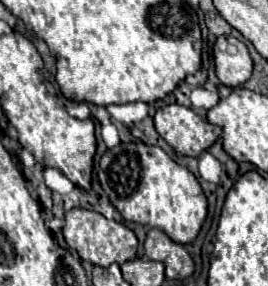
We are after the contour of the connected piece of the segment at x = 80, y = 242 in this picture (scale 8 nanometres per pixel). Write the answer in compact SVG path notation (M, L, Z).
M74 208L66 214L64 218L64 240L68 242L68 246L72 250L76 250L80 254L82 260L90 262L90 264L96 264L96 266L102 266L102 268L108 268L110 264L124 264L128 260L134 260L136 258L136 250L138 250L138 238L136 234L126 228L124 224L116 222L116 220L108 220L104 218L102 214L98 212L92 212L92 210L82 210L82 208Z

